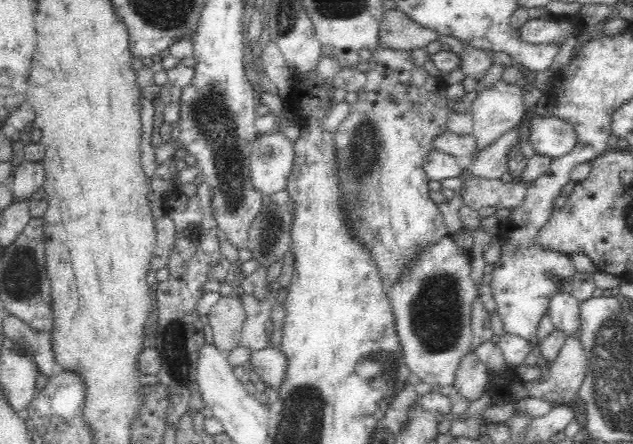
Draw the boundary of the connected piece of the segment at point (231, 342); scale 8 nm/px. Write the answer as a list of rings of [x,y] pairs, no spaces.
[[[240,296],[219,297],[207,315],[217,347],[230,351],[241,345],[241,332],[247,320],[247,311]]]

